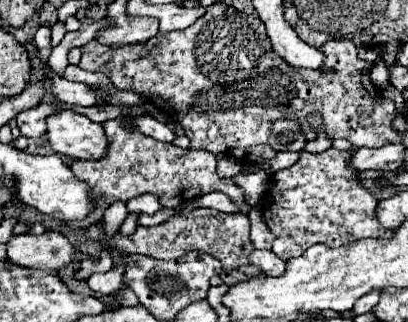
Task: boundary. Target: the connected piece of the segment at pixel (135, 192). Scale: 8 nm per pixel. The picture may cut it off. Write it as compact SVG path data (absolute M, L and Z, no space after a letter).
M129 113L117 119L103 123L107 139L109 139L109 153L99 161L75 161L71 165L73 173L89 183L91 197L95 201L113 203L117 199L129 201L143 193L153 193L159 197L161 207L177 207L195 197L201 197L211 191L227 193L247 215L249 205L243 199L243 191L233 183L233 179L221 179L215 171L215 155L209 151L195 151L195 149L181 149L173 143L161 143L149 135L137 131L131 121L141 117L143 113Z

